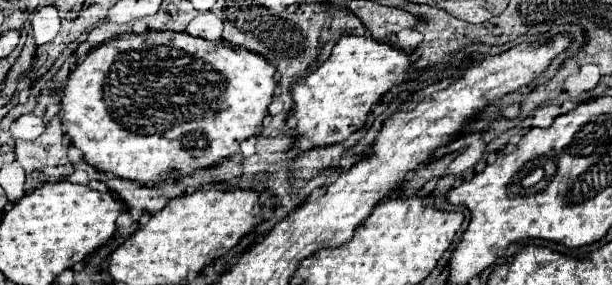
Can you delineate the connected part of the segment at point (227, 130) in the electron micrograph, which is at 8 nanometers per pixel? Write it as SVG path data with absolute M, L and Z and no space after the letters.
M146 31L146 33L124 33L118 35L96 49L92 49L82 63L76 65L74 71L70 71L66 85L60 89L60 105L62 105L62 119L66 123L66 135L72 139L72 145L82 151L82 157L86 163L90 163L94 169L104 173L114 173L116 177L140 181L140 183L160 183L170 177L186 177L192 175L198 167L210 167L220 163L222 159L234 155L240 151L240 141L256 135L256 125L262 123L262 119L268 115L268 105L272 101L276 81L274 81L276 67L268 63L262 55L256 55L248 49L236 49L222 41L208 41L202 37L192 37L188 33L174 33L174 31Z

